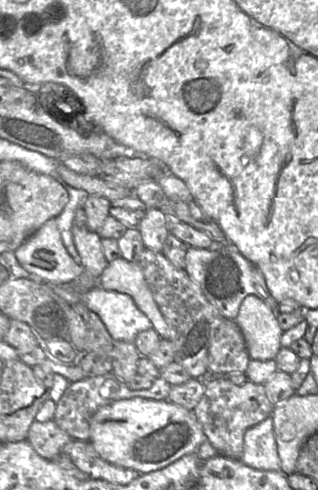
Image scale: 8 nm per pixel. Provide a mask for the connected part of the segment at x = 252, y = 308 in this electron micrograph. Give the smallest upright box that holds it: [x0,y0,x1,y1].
[234,295,284,359]

